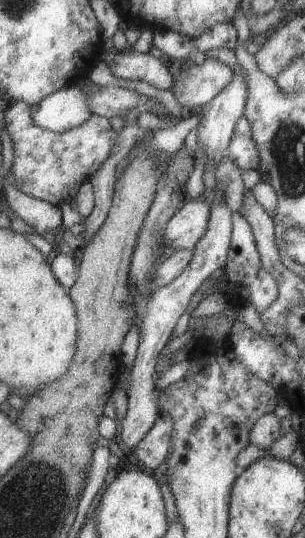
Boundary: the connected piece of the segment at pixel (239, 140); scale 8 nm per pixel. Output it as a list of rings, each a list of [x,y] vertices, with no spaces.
[[[245,116],[238,119],[234,127],[234,135],[230,145],[228,145],[227,156],[240,170],[246,169],[258,170],[260,167],[260,157],[256,143],[252,139],[252,129]]]

